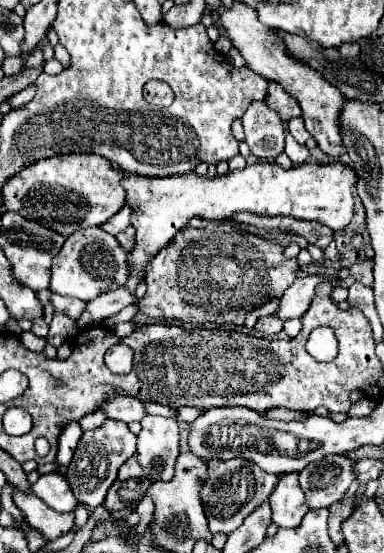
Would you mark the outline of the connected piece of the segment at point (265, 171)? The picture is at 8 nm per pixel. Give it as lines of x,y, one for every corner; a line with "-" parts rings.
264,161
214,179
198,177
194,171
162,179
126,175
122,185
126,189
126,201
134,209
132,225
136,227
136,247
128,255
128,263
142,279
150,259
166,247
194,215
208,221
230,219
238,211
250,211
256,215
290,215
296,219
314,219
334,231
344,231
354,213
352,193
356,185
356,171
340,161
328,165
302,163
292,169
282,169
272,161

